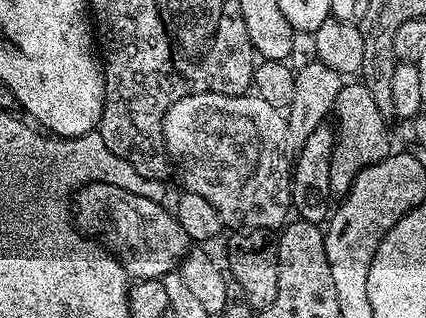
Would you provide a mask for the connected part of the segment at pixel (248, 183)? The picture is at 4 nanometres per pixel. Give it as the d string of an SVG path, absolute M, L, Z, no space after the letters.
M193 93L168 107L162 120L166 153L173 168L178 169L182 189L208 199L220 215L223 226L231 230L260 229L278 231L287 224L292 213L290 174L292 134L283 110L266 103L257 95L233 97L223 93Z

